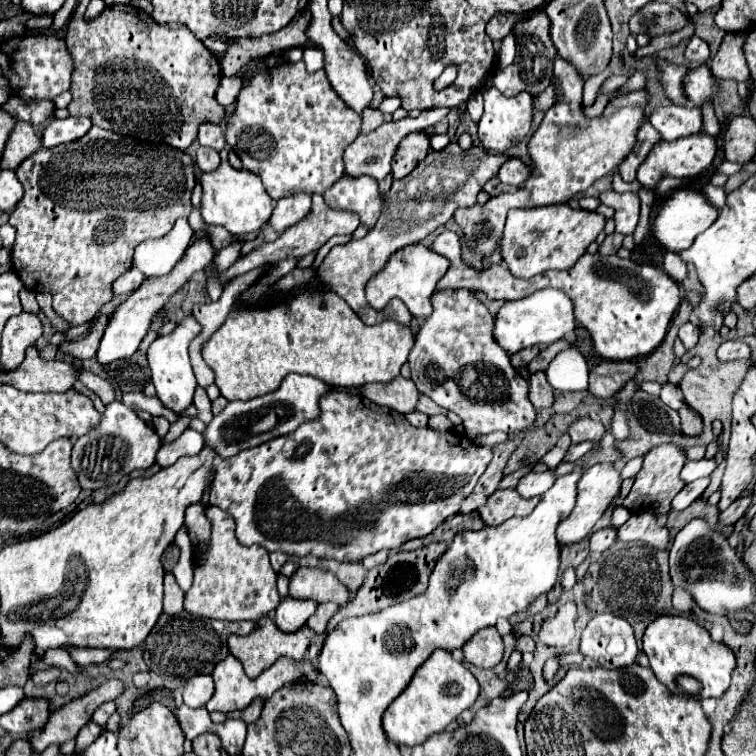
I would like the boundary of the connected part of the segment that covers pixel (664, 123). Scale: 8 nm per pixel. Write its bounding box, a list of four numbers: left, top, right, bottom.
[650,106,702,142]

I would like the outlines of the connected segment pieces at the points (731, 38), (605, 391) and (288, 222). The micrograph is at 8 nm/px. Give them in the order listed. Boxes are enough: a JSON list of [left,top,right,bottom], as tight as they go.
[[712,32,750,82],[590,362,640,398],[268,196,310,234]]

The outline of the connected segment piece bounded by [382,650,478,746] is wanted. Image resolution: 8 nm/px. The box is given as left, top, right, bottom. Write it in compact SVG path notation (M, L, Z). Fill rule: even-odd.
M434 650L432 656L416 670L408 688L384 712L382 726L392 742L418 746L424 744L424 740L434 732L442 732L466 708L470 708L476 702L476 698L478 698L478 680L464 666L464 662L454 660L450 652Z

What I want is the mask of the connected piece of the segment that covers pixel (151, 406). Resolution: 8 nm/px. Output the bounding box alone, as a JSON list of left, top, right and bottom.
[122,392,178,422]

